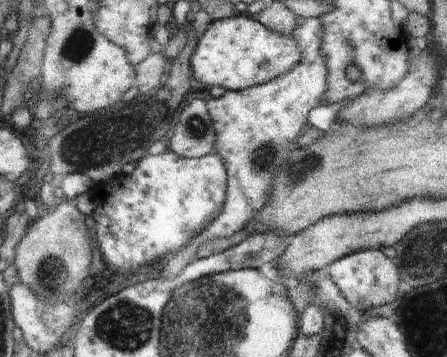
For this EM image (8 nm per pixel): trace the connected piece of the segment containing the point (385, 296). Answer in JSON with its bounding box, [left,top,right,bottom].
[326,249,401,318]

